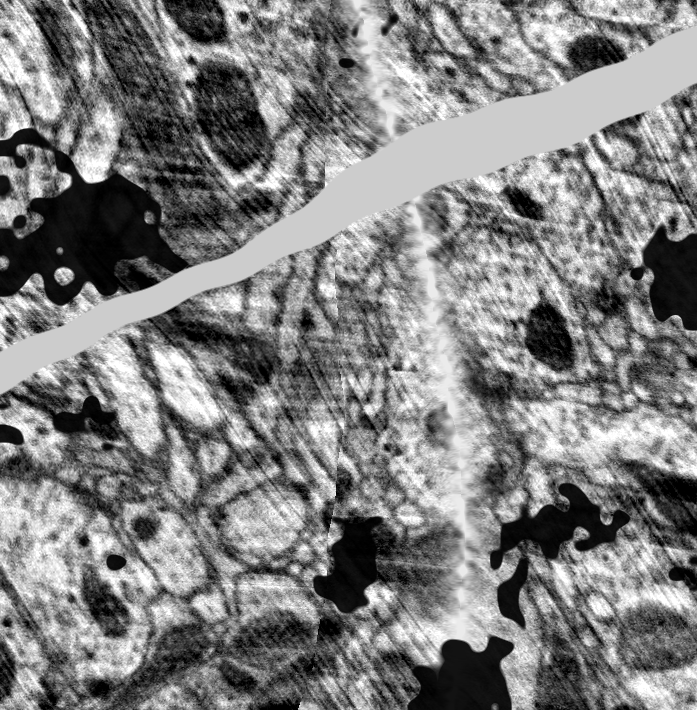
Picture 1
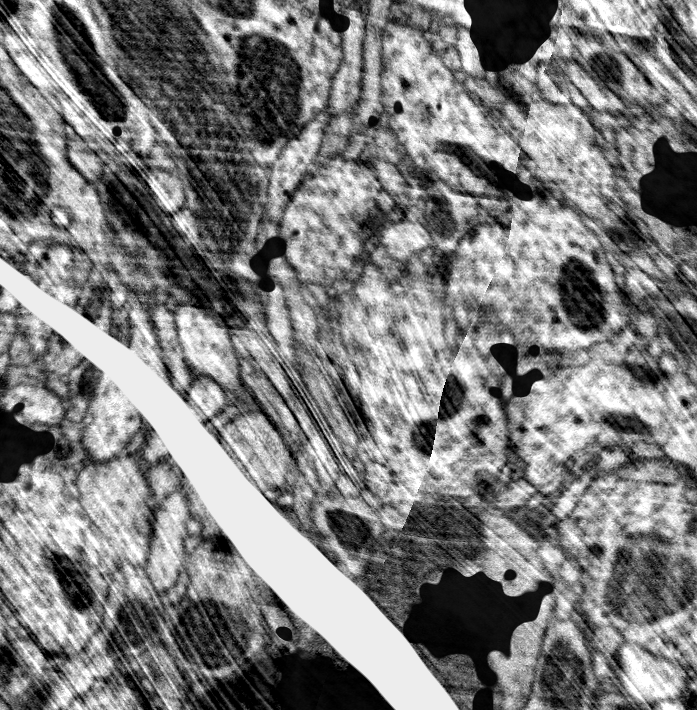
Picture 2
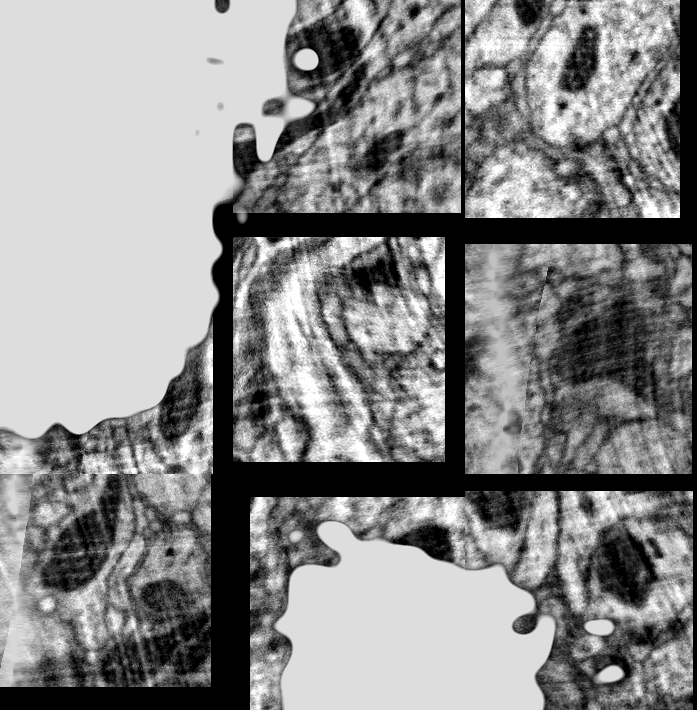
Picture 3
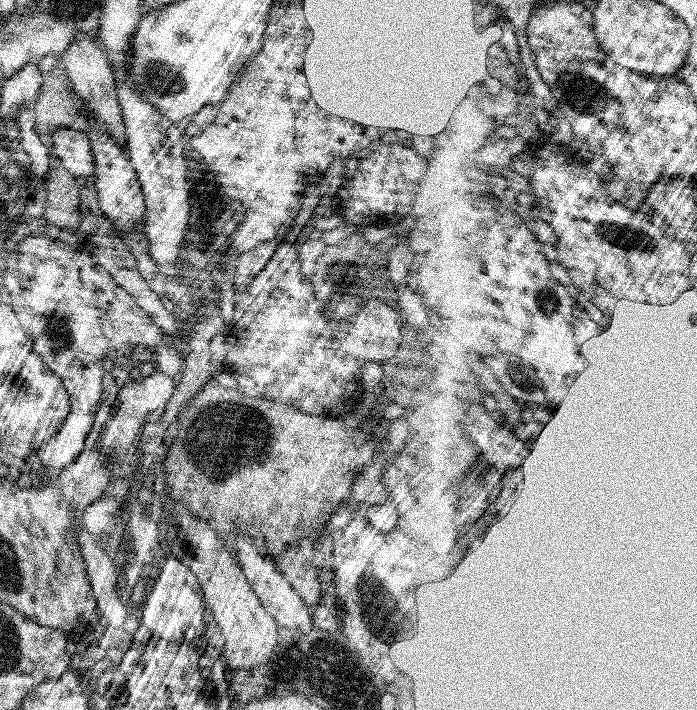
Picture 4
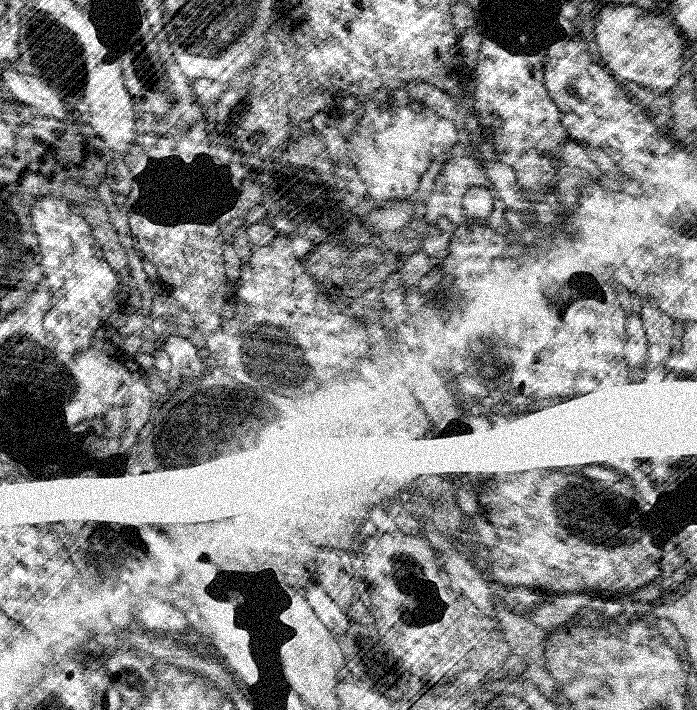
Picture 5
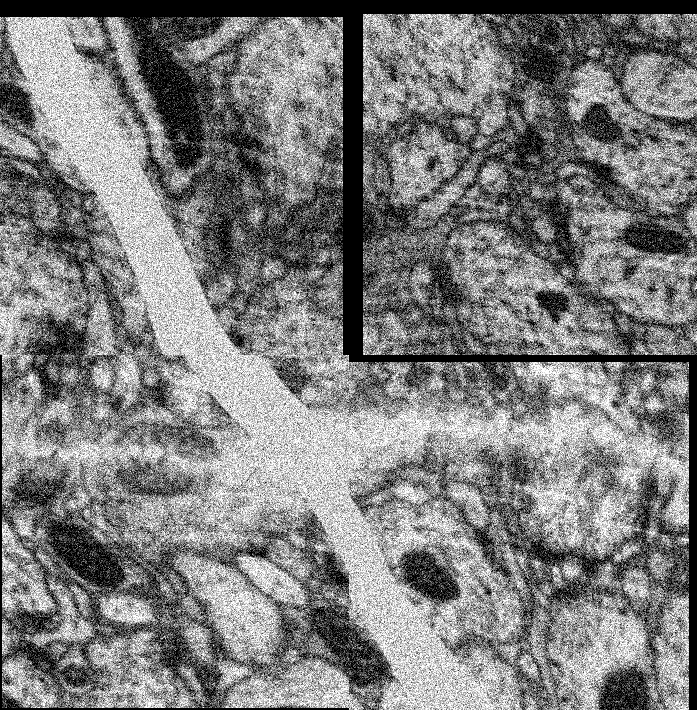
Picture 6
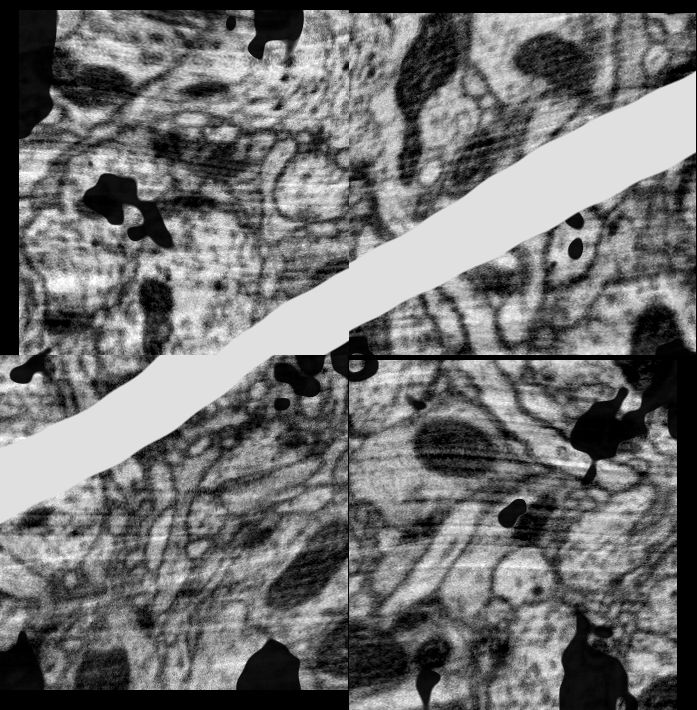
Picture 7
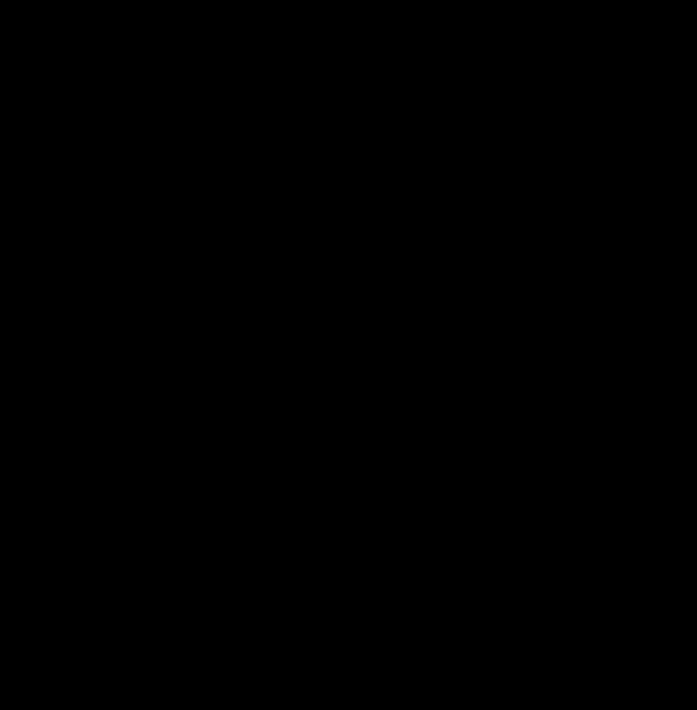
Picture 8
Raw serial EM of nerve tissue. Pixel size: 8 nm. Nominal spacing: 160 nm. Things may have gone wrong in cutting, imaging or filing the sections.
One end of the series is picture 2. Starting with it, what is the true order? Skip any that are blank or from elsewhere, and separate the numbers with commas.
2, 1, 3, 7, 4, 6, 5

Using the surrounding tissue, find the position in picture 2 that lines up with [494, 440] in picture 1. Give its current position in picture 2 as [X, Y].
[503, 441]

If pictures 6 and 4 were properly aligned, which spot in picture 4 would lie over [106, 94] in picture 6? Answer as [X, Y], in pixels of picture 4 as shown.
[102, 111]

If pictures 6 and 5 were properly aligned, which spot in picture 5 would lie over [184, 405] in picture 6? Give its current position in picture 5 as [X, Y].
[237, 368]

